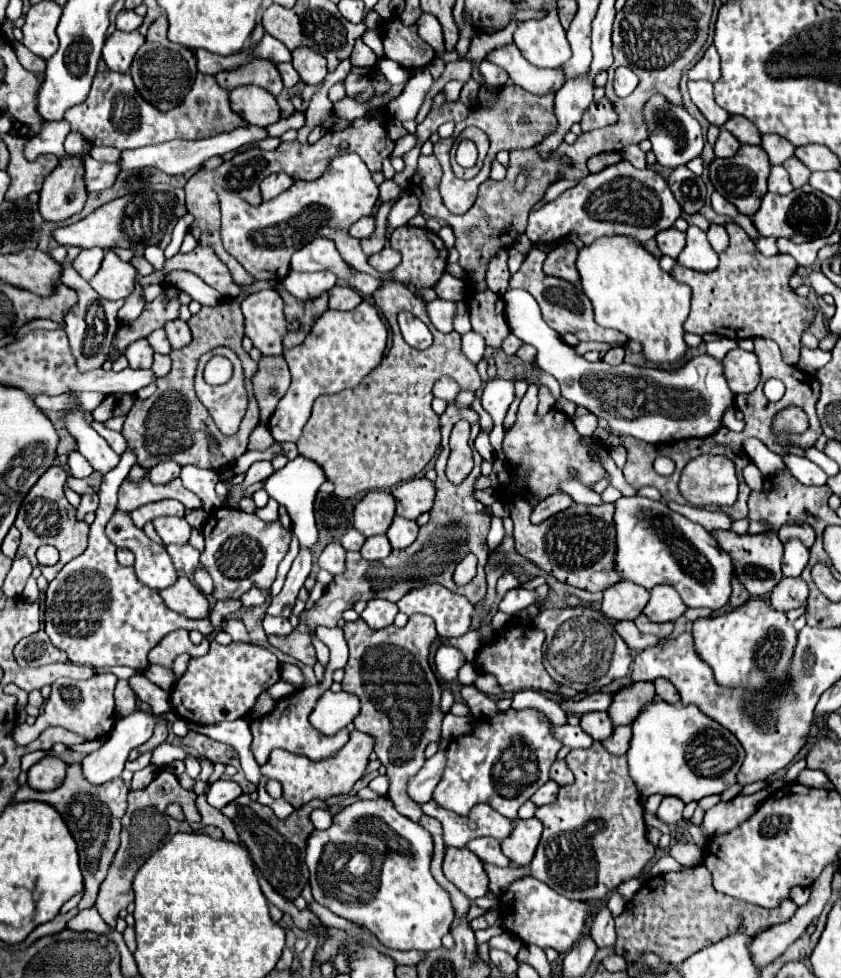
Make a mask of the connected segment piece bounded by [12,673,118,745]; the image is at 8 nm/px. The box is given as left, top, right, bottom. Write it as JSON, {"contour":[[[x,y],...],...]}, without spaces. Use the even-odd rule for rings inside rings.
{"contour":[[[102,673],[102,675],[94,675],[86,681],[74,681],[74,679],[58,679],[52,685],[52,695],[44,705],[44,711],[38,715],[36,723],[30,727],[24,727],[20,731],[22,739],[26,739],[26,743],[18,743],[18,725],[12,733],[12,739],[16,741],[16,745],[28,745],[30,741],[34,741],[44,729],[48,727],[64,727],[68,731],[74,731],[78,735],[82,735],[88,741],[100,739],[104,735],[108,735],[114,727],[114,687],[116,687],[116,675],[112,673]]]}

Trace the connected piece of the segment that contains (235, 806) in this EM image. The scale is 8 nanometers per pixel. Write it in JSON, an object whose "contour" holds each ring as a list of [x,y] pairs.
{"contour":[[[248,795],[236,797],[222,809],[222,813],[234,823],[240,841],[248,847],[252,861],[256,863],[264,879],[274,887],[276,893],[280,893],[288,901],[294,901],[308,883],[308,867],[304,857],[306,857],[306,841],[314,831],[314,825],[310,821],[310,813],[314,809],[326,811],[328,805],[326,801],[310,801],[302,809],[294,811],[286,821],[280,821],[270,807],[250,801]]]}

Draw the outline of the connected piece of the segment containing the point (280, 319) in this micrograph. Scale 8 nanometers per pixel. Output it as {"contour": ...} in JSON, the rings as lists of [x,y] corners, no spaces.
{"contour":[[[266,289],[254,295],[248,295],[242,301],[242,313],[246,319],[246,337],[252,339],[254,347],[260,349],[262,355],[280,355],[282,353],[282,337],[284,337],[284,301],[274,289]]]}

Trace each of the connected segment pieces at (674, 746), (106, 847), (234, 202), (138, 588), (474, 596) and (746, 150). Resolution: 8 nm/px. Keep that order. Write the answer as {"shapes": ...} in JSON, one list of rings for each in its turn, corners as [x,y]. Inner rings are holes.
{"shapes":[[[[652,701],[652,705],[648,705],[648,709],[644,709],[644,713],[640,713],[640,717],[632,723],[632,729],[634,729],[634,737],[630,741],[630,749],[626,757],[630,765],[630,777],[634,779],[642,797],[660,793],[690,803],[690,801],[700,801],[702,797],[708,795],[720,795],[722,791],[726,791],[730,785],[736,783],[736,775],[740,771],[744,757],[742,745],[732,737],[732,733],[728,733],[724,727],[720,727],[704,713],[700,713],[700,709],[668,705],[664,701]],[[704,729],[714,729],[726,741],[726,745],[730,745],[732,759],[728,759],[728,751],[724,753],[722,749],[722,755],[718,759],[688,763],[686,749]]],[[[72,763],[72,765],[68,765],[68,775],[66,775],[64,783],[56,791],[40,793],[40,791],[34,791],[28,785],[24,785],[12,797],[12,801],[16,801],[16,803],[20,803],[20,801],[48,803],[60,813],[60,817],[68,825],[74,841],[78,843],[80,869],[84,875],[84,897],[82,897],[78,909],[86,909],[96,903],[100,883],[104,881],[108,865],[120,845],[120,819],[128,805],[126,803],[128,789],[124,789],[124,785],[110,785],[110,789],[106,789],[106,787],[108,785],[90,785],[86,781],[86,777],[82,775],[80,763]],[[118,795],[120,795],[120,799],[118,799]]],[[[340,155],[336,157],[328,171],[316,179],[316,181],[296,181],[292,185],[292,189],[280,193],[278,197],[270,199],[270,201],[262,201],[260,205],[250,205],[248,201],[240,199],[236,193],[216,187],[218,199],[220,199],[220,209],[222,209],[222,241],[224,241],[224,249],[254,277],[254,279],[268,279],[268,281],[282,281],[288,271],[290,271],[290,257],[294,251],[302,249],[308,241],[324,235],[328,239],[332,239],[338,247],[338,251],[342,259],[352,265],[356,271],[360,273],[368,273],[381,281],[393,278],[392,272],[379,273],[376,269],[372,269],[368,265],[368,255],[364,255],[364,251],[360,246],[360,240],[348,237],[348,227],[352,223],[356,223],[362,217],[368,217],[374,213],[376,209],[376,201],[378,201],[378,185],[372,181],[368,167],[364,165],[364,161],[356,155]]],[[[126,451],[116,469],[102,477],[98,489],[100,505],[96,509],[96,519],[90,525],[88,549],[84,555],[72,559],[58,577],[46,589],[46,623],[52,645],[66,651],[68,661],[76,665],[90,667],[114,667],[126,665],[142,671],[148,667],[148,653],[160,643],[162,637],[176,629],[200,631],[210,635],[216,627],[206,621],[192,621],[184,615],[168,609],[158,591],[146,587],[138,581],[134,567],[122,567],[116,561],[116,545],[106,537],[104,527],[116,511],[116,493],[120,483],[128,477],[128,471],[136,465],[134,451]]],[[[454,401],[448,403],[446,411],[440,415],[440,427],[442,427],[442,453],[436,461],[436,499],[434,499],[434,507],[430,511],[430,521],[420,527],[420,533],[416,537],[416,541],[400,551],[392,551],[386,559],[382,561],[366,561],[362,559],[360,553],[346,553],[348,555],[348,569],[342,575],[336,575],[334,581],[328,585],[330,589],[324,593],[324,597],[320,597],[320,601],[316,603],[314,609],[304,611],[300,615],[300,625],[298,629],[292,631],[292,637],[268,637],[268,643],[278,647],[282,653],[302,661],[302,663],[316,663],[316,655],[314,655],[314,647],[310,641],[310,631],[308,629],[316,629],[318,625],[336,625],[342,617],[342,613],[346,609],[350,609],[356,601],[370,601],[370,599],[388,599],[392,603],[400,601],[406,593],[410,593],[416,587],[424,587],[428,583],[438,583],[444,585],[446,589],[466,595],[470,603],[480,603],[486,595],[486,575],[484,575],[484,565],[488,563],[488,545],[486,545],[486,535],[490,531],[490,515],[488,515],[488,507],[484,507],[480,501],[474,499],[474,481],[480,477],[480,463],[482,457],[474,448],[474,441],[480,433],[480,425],[478,425],[478,413],[472,407],[460,407]],[[466,419],[470,423],[470,439],[469,443],[473,448],[474,471],[468,475],[468,479],[462,485],[452,485],[446,475],[444,475],[444,467],[448,461],[448,439],[450,439],[450,431],[454,427],[456,421]],[[466,553],[476,555],[478,559],[478,571],[476,577],[468,583],[468,585],[456,585],[452,575],[456,565],[462,561],[462,557]]],[[[742,145],[738,149],[736,157],[714,159],[710,163],[710,181],[712,181],[714,189],[720,195],[724,195],[738,209],[738,213],[748,215],[748,217],[752,217],[758,211],[760,201],[768,191],[768,187],[766,187],[768,175],[770,175],[768,155],[764,153],[762,147],[756,147],[756,145]]]]}

